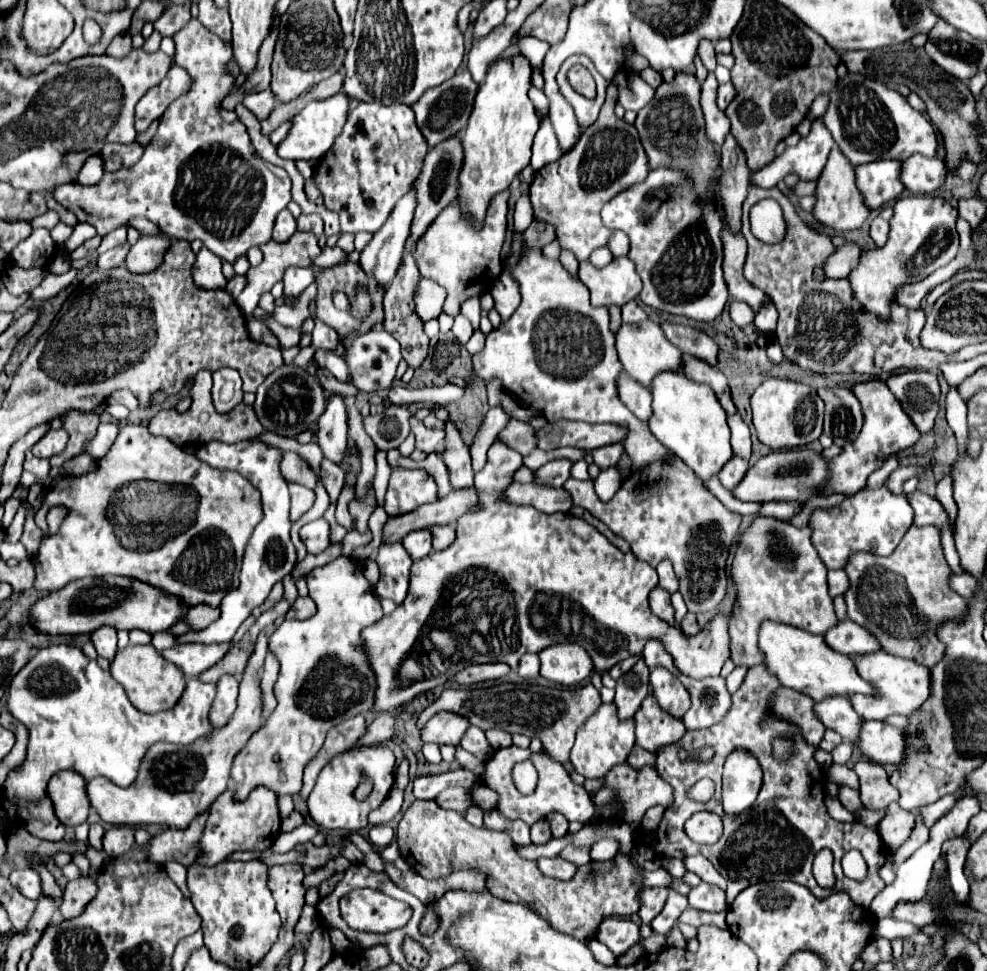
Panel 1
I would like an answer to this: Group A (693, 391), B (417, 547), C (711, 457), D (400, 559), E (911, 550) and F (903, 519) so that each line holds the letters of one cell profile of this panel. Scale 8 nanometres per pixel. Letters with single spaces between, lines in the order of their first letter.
A C
B
D
E
F

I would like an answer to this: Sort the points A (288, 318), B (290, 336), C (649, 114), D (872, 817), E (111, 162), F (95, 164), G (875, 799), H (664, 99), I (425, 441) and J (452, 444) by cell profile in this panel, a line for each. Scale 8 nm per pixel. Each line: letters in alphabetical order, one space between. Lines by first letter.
A
B
C H
D
E
F
G
I
J

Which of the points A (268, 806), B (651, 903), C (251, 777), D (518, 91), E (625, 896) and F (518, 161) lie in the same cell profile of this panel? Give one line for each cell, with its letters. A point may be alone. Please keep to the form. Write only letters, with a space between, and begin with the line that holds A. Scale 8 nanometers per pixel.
A
B
C
D F
E

